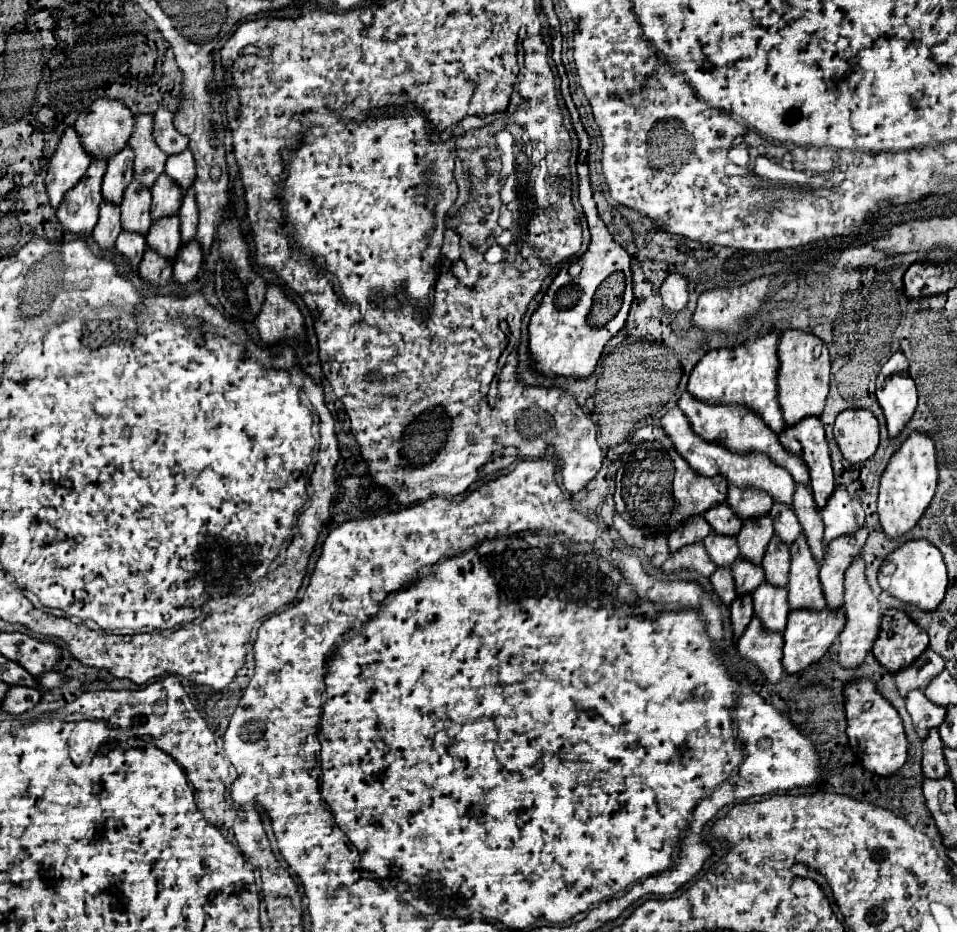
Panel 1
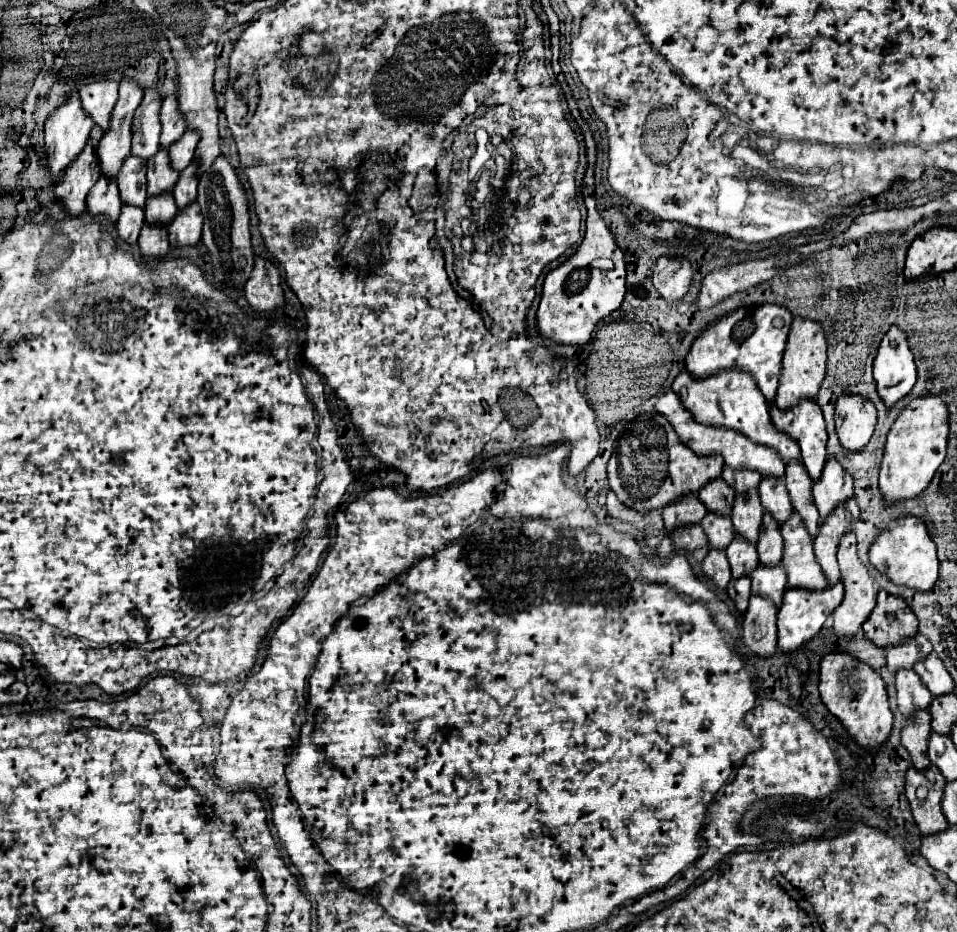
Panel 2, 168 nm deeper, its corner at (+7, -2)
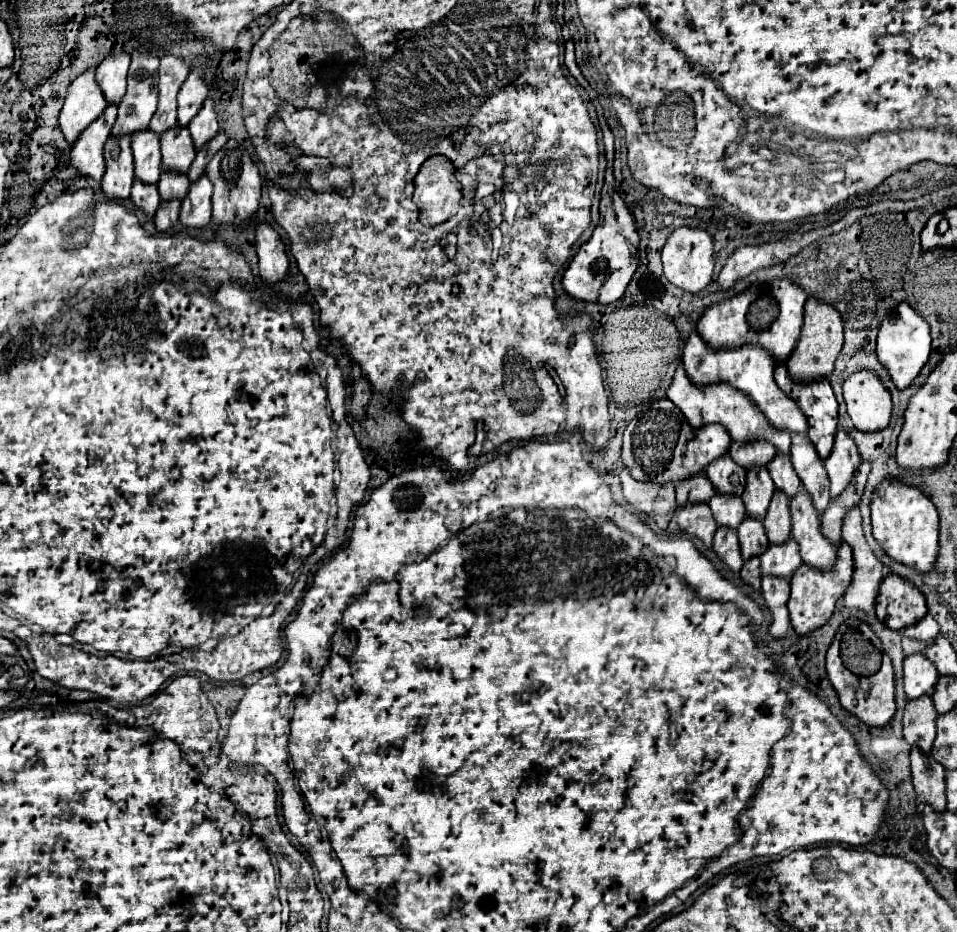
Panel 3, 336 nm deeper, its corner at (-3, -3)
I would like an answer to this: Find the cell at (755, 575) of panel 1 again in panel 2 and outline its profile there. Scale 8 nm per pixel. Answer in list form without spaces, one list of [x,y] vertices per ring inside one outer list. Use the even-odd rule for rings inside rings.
[[[735,538],[733,546],[729,546],[729,550],[725,550],[725,554],[731,564],[731,574],[735,580],[749,576],[759,564],[755,546],[749,546],[743,538]]]

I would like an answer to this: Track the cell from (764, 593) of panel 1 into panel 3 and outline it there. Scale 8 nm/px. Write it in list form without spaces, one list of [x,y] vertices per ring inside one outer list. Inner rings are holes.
[[[793,537],[783,545],[769,545],[759,559],[763,575],[775,575],[783,579],[791,579],[793,571],[803,563],[799,559],[799,545]]]

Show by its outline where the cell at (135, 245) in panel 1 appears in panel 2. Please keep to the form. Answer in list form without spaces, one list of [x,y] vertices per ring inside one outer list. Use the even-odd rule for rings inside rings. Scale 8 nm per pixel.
[[[123,206],[121,216],[117,220],[117,234],[125,244],[137,244],[139,232],[145,224],[145,214],[143,210],[137,210],[135,206]]]

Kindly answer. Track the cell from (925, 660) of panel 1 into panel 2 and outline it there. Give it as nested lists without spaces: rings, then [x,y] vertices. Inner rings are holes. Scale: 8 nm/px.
[[[917,634],[913,638],[907,638],[901,644],[893,646],[887,652],[887,668],[891,674],[895,674],[897,670],[903,670],[903,668],[911,670],[919,658],[925,658],[931,652],[933,652],[931,642],[923,634]]]

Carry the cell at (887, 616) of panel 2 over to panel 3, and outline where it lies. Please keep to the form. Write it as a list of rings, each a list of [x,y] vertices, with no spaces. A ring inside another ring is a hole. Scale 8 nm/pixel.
[[[889,573],[883,579],[875,607],[877,617],[895,631],[905,629],[927,615],[923,593],[897,573]]]

